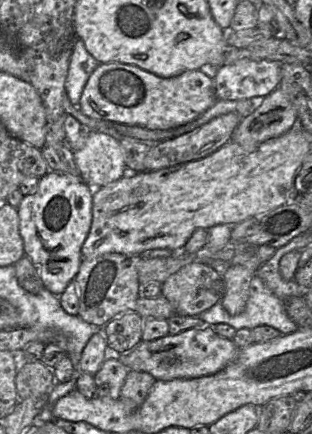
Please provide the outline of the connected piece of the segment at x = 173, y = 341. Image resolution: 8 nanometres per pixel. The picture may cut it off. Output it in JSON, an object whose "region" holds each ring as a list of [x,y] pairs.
{"region":[[[213,326],[206,328],[194,327],[176,335],[167,335],[153,341],[141,340],[132,349],[117,353],[109,346],[105,360],[118,358],[130,370],[151,374],[156,380],[191,379],[208,376],[224,369],[232,362],[239,352],[232,339],[219,336]]]}

